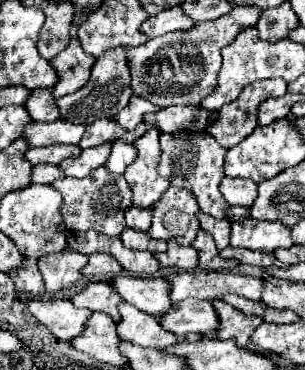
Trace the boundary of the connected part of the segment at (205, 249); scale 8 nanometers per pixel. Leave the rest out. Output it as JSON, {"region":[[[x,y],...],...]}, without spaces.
{"region":[[[198,232],[196,240],[194,240],[194,248],[198,250],[202,268],[208,268],[208,270],[232,270],[234,266],[238,266],[238,262],[222,260],[218,256],[218,248],[216,248],[212,236],[206,234],[206,232]]]}

